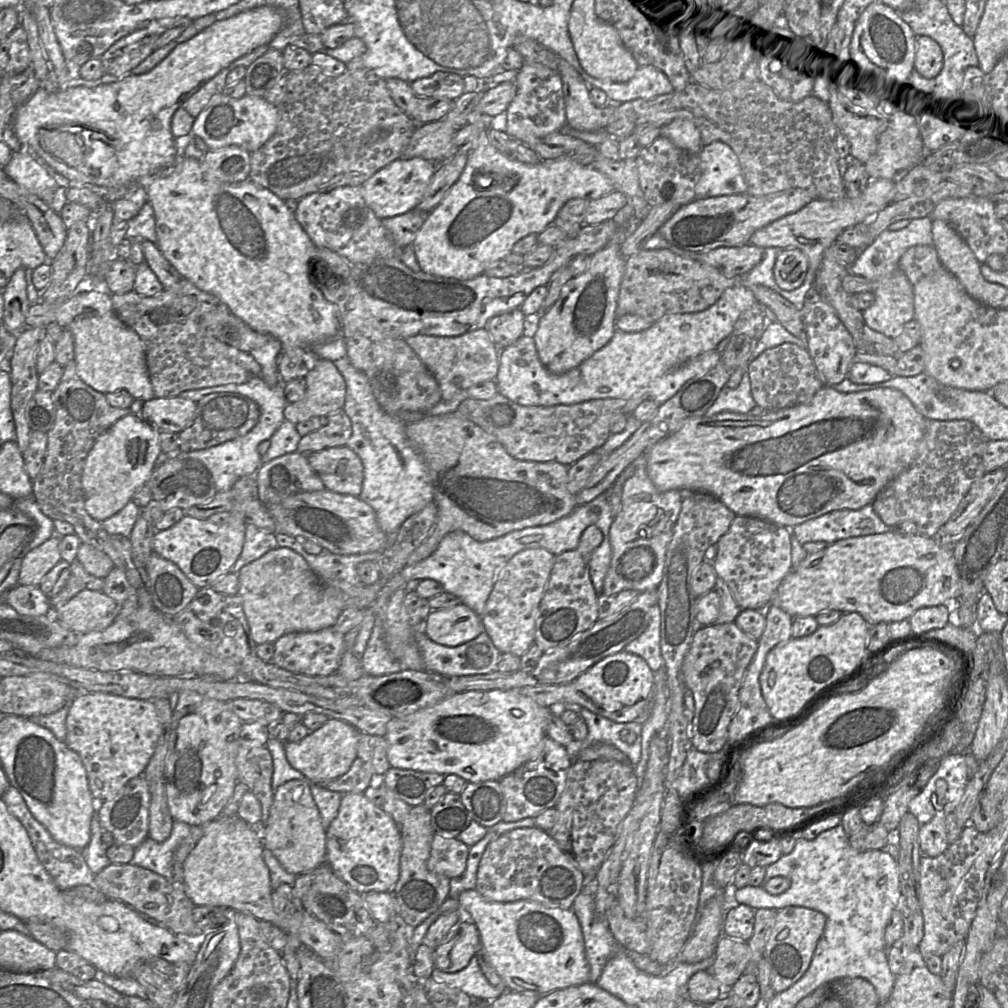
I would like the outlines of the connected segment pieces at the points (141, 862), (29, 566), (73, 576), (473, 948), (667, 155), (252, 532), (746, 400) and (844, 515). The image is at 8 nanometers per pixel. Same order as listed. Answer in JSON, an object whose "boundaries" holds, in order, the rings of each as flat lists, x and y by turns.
{"boundaries":[[[173,821,170,836,164,842,147,837,136,849,130,864,149,869,167,879,173,880,174,853,191,832,191,825]],[[53,535,22,558,18,585,40,585,43,577,61,560,60,538]],[[75,559,70,565,70,575,64,588,55,597,50,599,51,610,66,604,82,590,102,592,104,579,87,573,82,564]],[[467,917,462,918,447,934,445,941,435,949,435,967,447,973,458,972,469,964,479,947,480,938,475,924]],[[659,137,653,144,643,148,636,161,639,185,650,207,663,204,684,206,694,200,696,186,702,174,699,154,681,149,669,139]],[[246,524,243,548,231,568,231,573,237,574,243,566,278,547,276,533,260,529,253,524]],[[748,364,744,365,744,373,736,388,724,387,714,403,704,413,707,417,713,417,721,412,732,412,736,414,748,414,756,403,751,394,750,377,747,372]],[[872,504,858,510,835,510,791,528,792,534,802,545,817,541,832,544,850,537,889,531,891,527,879,518]]]}

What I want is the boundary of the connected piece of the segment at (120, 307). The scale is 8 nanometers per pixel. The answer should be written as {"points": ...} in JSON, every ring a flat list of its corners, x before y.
{"points":[[182,278,168,289,155,296,142,296,135,291,111,295,112,307,117,317,133,329,144,342,146,364,154,397,171,398,188,390,201,389,226,384,242,384,253,375,245,368,219,351,219,345,200,326,201,317,208,312,229,312,228,307,215,295,198,289,190,281]]}

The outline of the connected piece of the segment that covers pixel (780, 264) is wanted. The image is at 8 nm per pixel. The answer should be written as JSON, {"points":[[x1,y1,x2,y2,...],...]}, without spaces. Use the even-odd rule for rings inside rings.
{"points":[[797,248,783,249,776,258,774,278,777,285,792,291,800,287,808,271,808,258]]}

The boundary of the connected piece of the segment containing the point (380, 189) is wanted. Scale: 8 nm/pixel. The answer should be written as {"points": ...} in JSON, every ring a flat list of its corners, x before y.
{"points":[[421,157,399,158,378,170,362,184,364,199,380,219,404,214,415,209,422,201,437,167,438,163]]}

